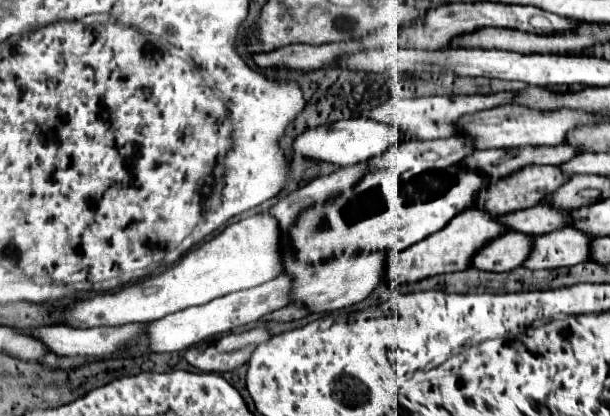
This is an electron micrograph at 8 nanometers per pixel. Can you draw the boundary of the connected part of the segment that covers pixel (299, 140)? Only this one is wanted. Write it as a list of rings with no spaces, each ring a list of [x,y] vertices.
[[[349,118],[349,120],[337,120],[325,126],[317,126],[311,130],[305,130],[293,140],[293,150],[295,154],[307,158],[307,160],[317,160],[317,162],[329,162],[337,164],[341,168],[365,162],[373,156],[379,156],[387,152],[395,142],[399,140],[397,132],[393,128],[385,128],[385,124],[373,124],[373,120],[361,120],[361,118]]]

